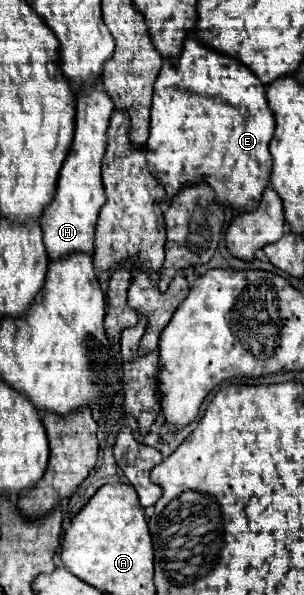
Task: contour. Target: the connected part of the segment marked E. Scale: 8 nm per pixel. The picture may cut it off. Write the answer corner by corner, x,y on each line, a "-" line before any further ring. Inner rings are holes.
188,32
184,48
176,60
164,58
162,70
154,84
154,100
152,100
152,122
150,122
150,136
146,142
146,156
150,172
164,184
168,198
172,198
182,186
208,182
220,204
234,206
238,210
256,210
262,198
264,188
270,180
272,170
272,156
268,152
268,144
272,140
276,128
276,120
272,110
266,102
266,88
250,72
234,58
220,54
200,40
196,40
194,32
-
174,90
182,96
174,100

